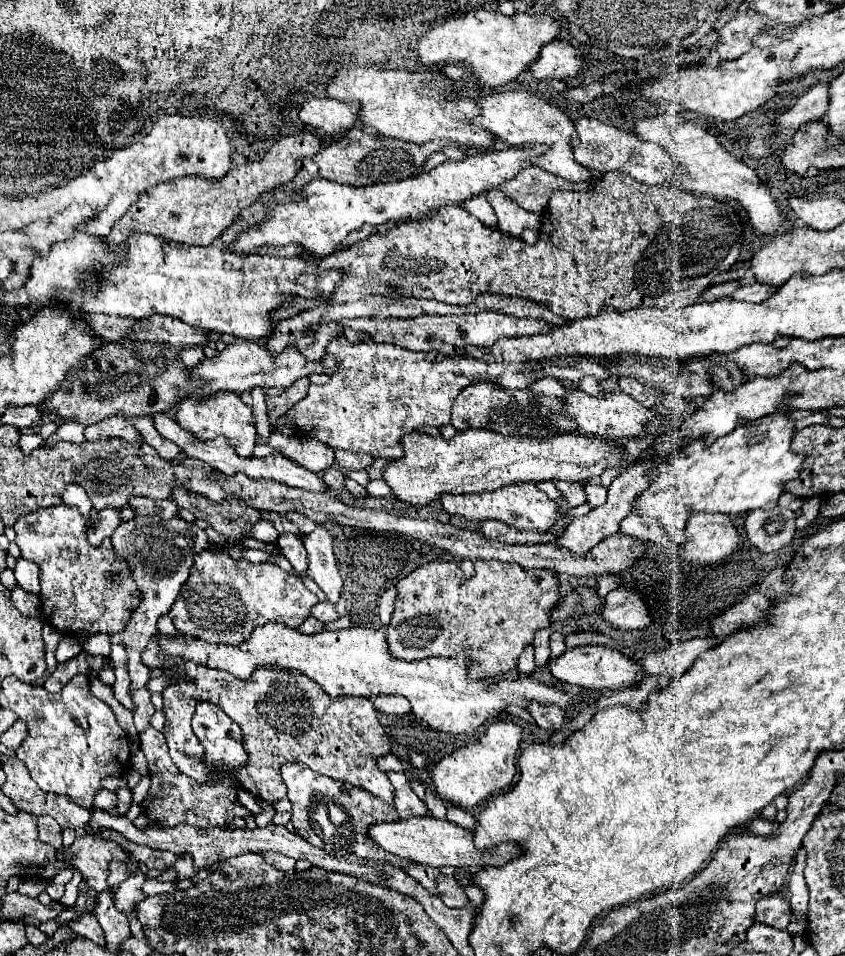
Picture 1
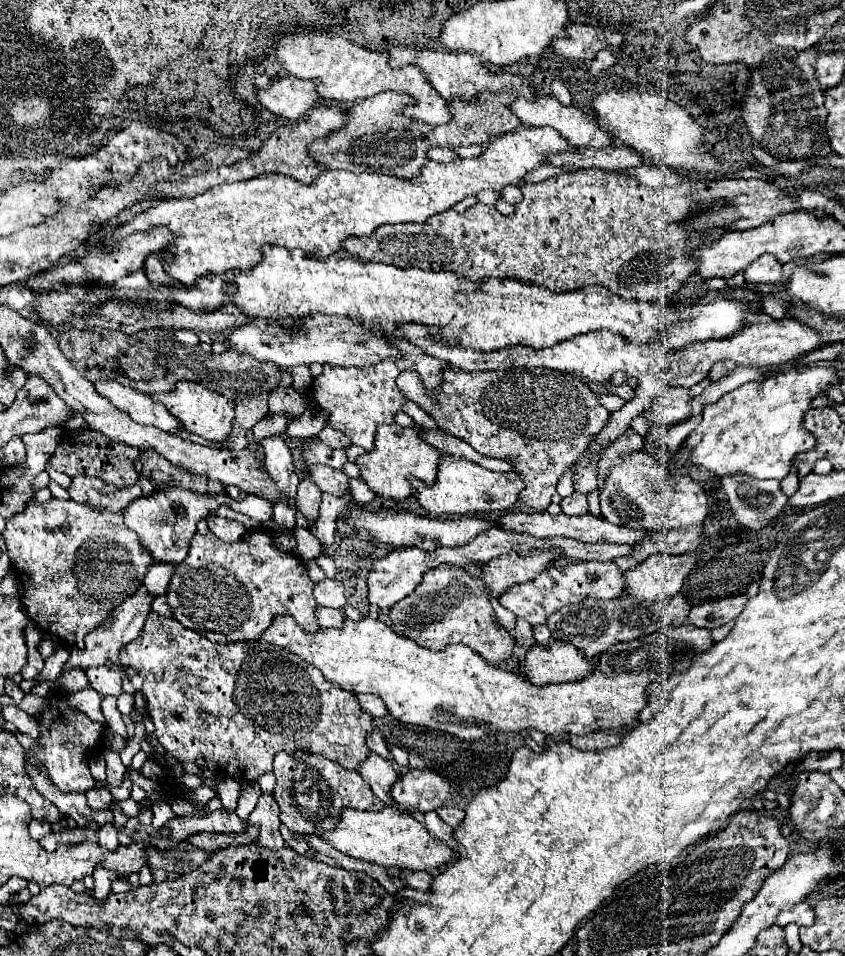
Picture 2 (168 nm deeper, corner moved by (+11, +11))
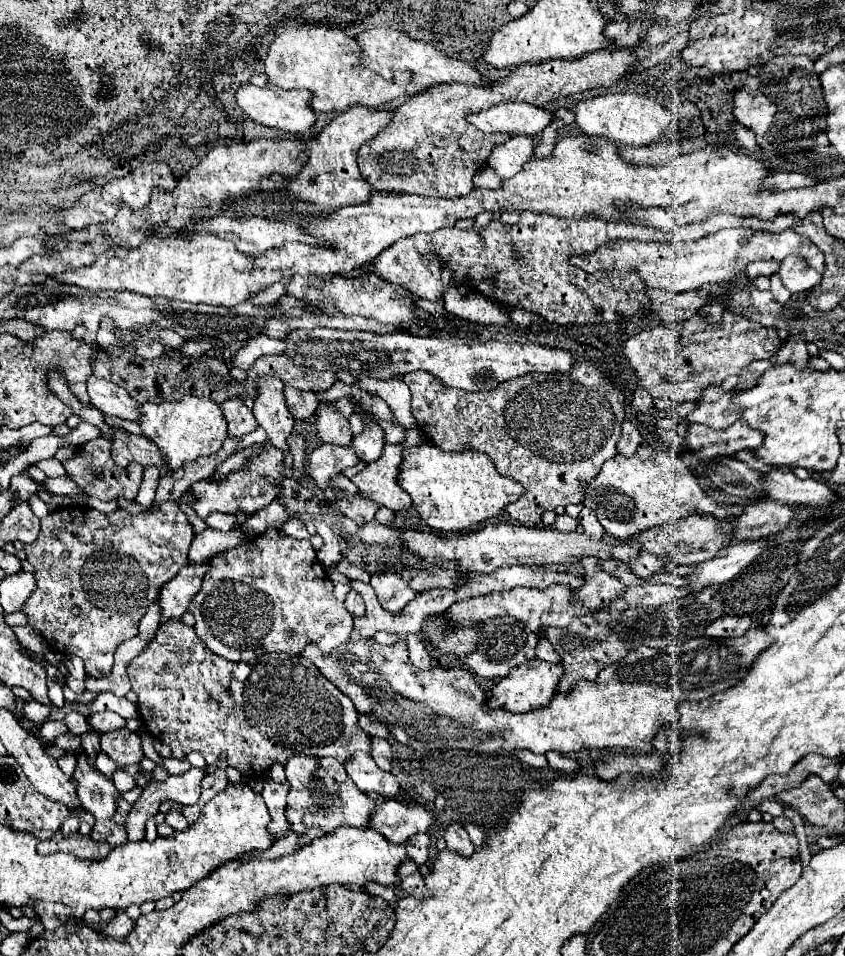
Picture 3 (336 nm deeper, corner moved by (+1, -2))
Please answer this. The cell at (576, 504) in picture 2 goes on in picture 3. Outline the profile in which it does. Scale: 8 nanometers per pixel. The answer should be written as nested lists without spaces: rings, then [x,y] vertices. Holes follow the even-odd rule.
[[[559,515],[559,517],[555,519],[555,523],[553,523],[553,527],[557,527],[557,531],[565,531],[565,533],[575,531],[577,525],[579,525],[579,519],[573,519],[573,517],[569,517],[569,515]]]

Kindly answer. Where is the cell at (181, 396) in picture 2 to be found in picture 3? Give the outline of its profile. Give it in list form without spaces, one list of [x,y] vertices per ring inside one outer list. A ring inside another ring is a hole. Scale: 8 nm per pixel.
[[[185,395],[179,403],[143,403],[139,427],[143,435],[163,451],[165,461],[173,471],[183,467],[187,461],[195,461],[199,455],[219,451],[227,437],[227,423],[221,407],[205,397],[193,395]]]

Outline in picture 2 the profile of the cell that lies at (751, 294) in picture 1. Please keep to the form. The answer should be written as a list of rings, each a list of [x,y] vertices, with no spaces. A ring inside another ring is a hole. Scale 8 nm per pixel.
[[[763,254],[757,258],[744,272],[747,284],[776,284],[781,281],[782,274],[782,264],[770,254]]]

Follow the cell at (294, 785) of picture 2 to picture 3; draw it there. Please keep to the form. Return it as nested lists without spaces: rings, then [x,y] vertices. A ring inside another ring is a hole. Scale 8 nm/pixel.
[[[295,755],[285,763],[287,781],[291,793],[287,797],[287,821],[295,833],[303,833],[307,827],[321,827],[323,831],[335,831],[341,825],[365,827],[375,801],[369,799],[347,775],[344,765],[337,759],[317,759]]]

